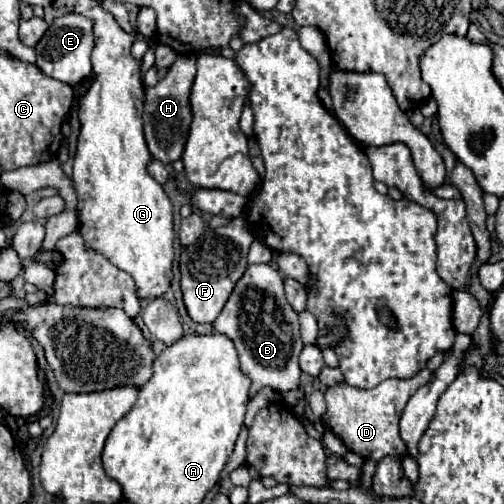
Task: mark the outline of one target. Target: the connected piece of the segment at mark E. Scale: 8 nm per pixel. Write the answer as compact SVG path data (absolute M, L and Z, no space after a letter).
M70 11L62 17L56 17L54 23L48 27L44 37L36 45L36 53L38 53L36 65L40 67L40 71L68 85L76 85L82 79L86 79L92 73L92 63L90 63L90 53L94 49L92 29L94 29L94 21L80 13Z

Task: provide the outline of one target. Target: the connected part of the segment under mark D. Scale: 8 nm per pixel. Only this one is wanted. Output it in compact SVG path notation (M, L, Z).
M422 369L412 379L386 379L372 389L350 387L346 381L342 381L334 387L328 387L324 393L328 401L328 411L324 413L322 423L328 425L330 431L342 439L348 451L360 455L362 459L372 459L378 463L386 455L400 457L406 453L406 443L402 441L398 431L400 415L410 395L414 395L418 387L428 383L430 377L432 377L432 371Z

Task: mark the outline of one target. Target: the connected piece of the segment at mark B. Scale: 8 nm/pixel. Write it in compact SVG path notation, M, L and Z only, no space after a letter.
M248 265L222 313L214 321L214 329L234 343L240 357L240 371L252 381L248 393L250 399L266 385L276 391L298 389L298 355L304 343L300 339L298 313L284 297L284 279L276 267Z

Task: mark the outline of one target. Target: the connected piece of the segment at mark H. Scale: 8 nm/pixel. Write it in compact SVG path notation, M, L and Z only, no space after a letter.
M180 55L168 73L154 85L146 87L146 101L144 101L144 137L148 151L154 159L162 163L174 163L182 157L190 123L192 123L192 109L190 109L190 89L196 77L196 57Z

